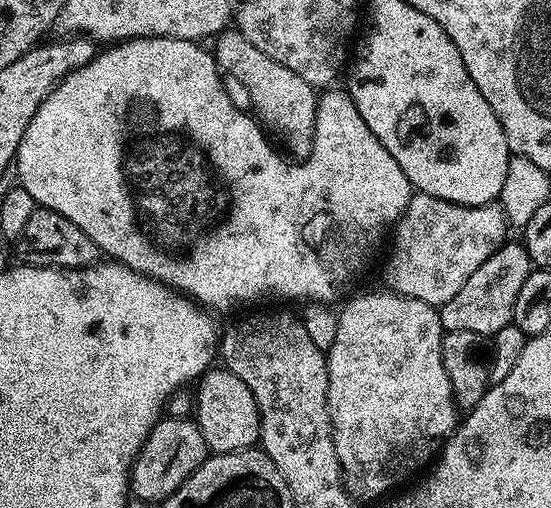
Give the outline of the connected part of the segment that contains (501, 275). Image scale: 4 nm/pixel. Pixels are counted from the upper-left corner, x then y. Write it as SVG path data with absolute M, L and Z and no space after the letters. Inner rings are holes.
M507 242L497 248L480 266L472 273L472 278L460 286L456 298L447 304L441 305L440 315L442 327L445 331L468 330L475 338L492 338L504 326L514 323L516 298L520 298L520 286L529 278L532 271L532 261L521 243Z

